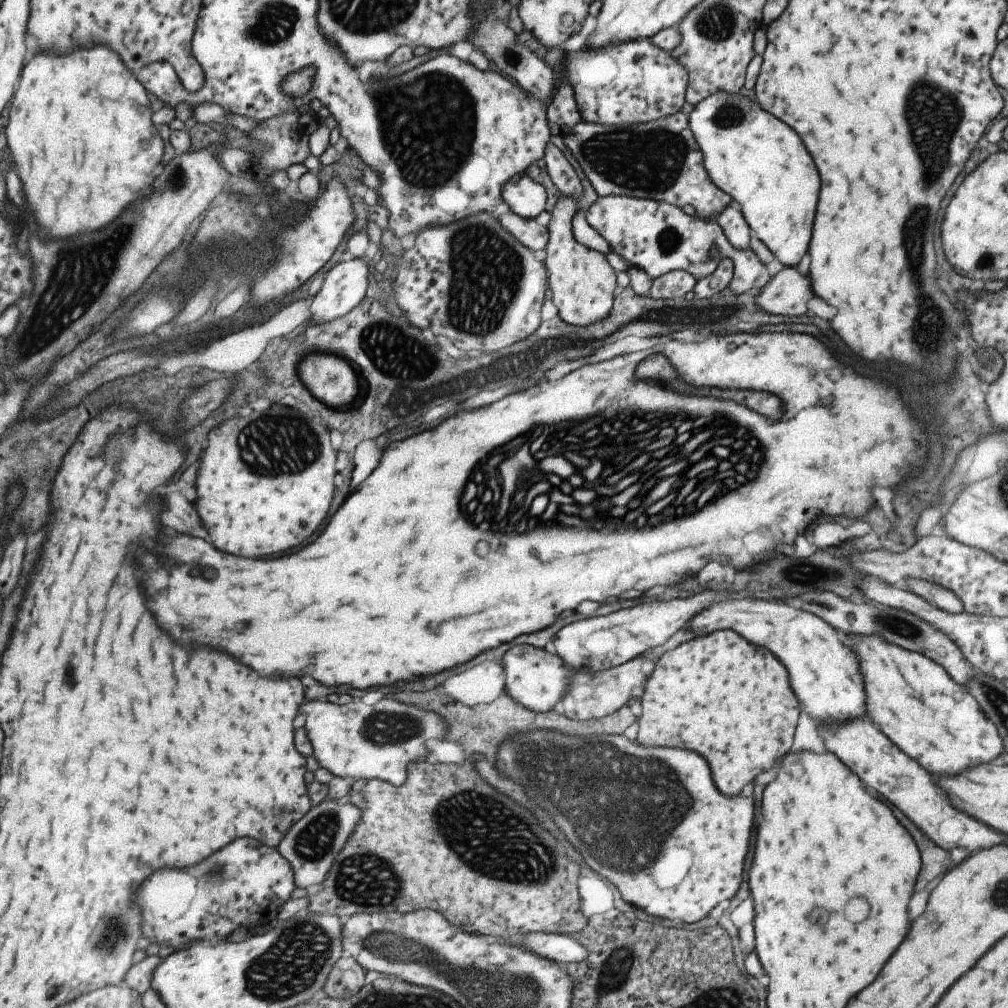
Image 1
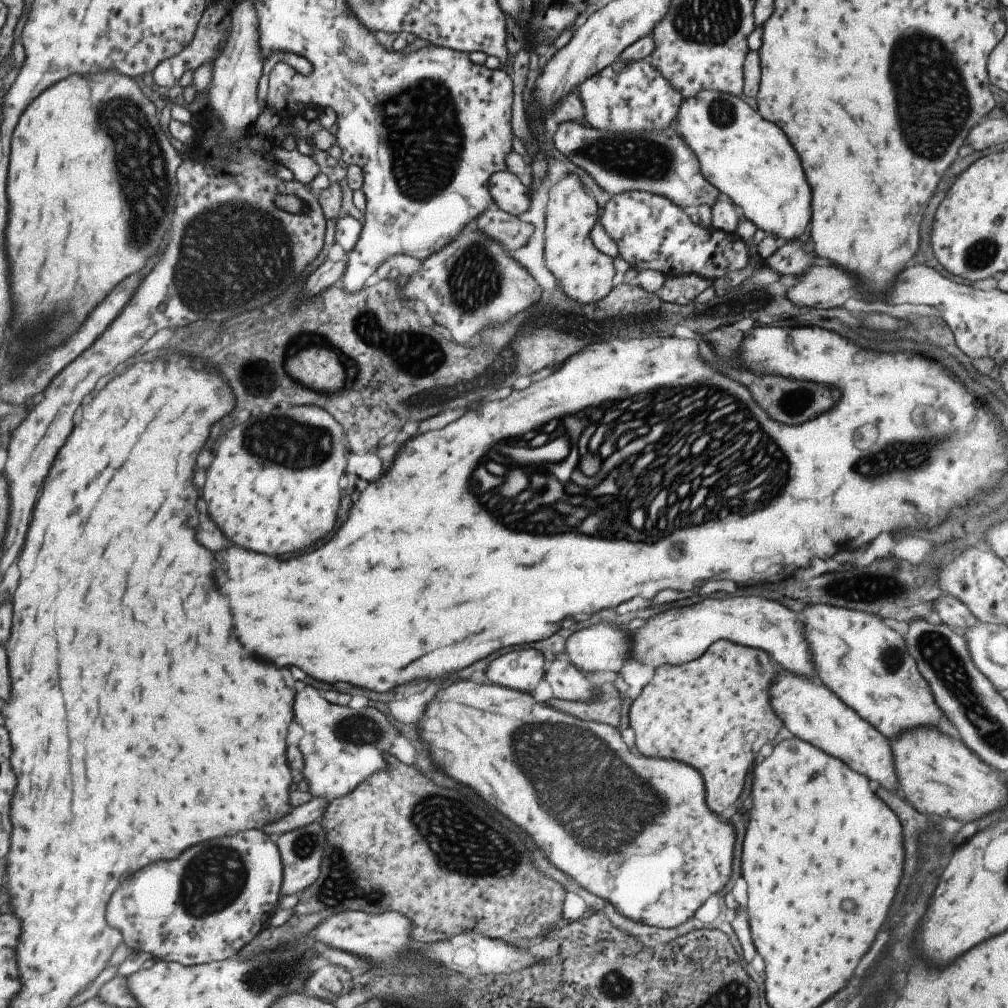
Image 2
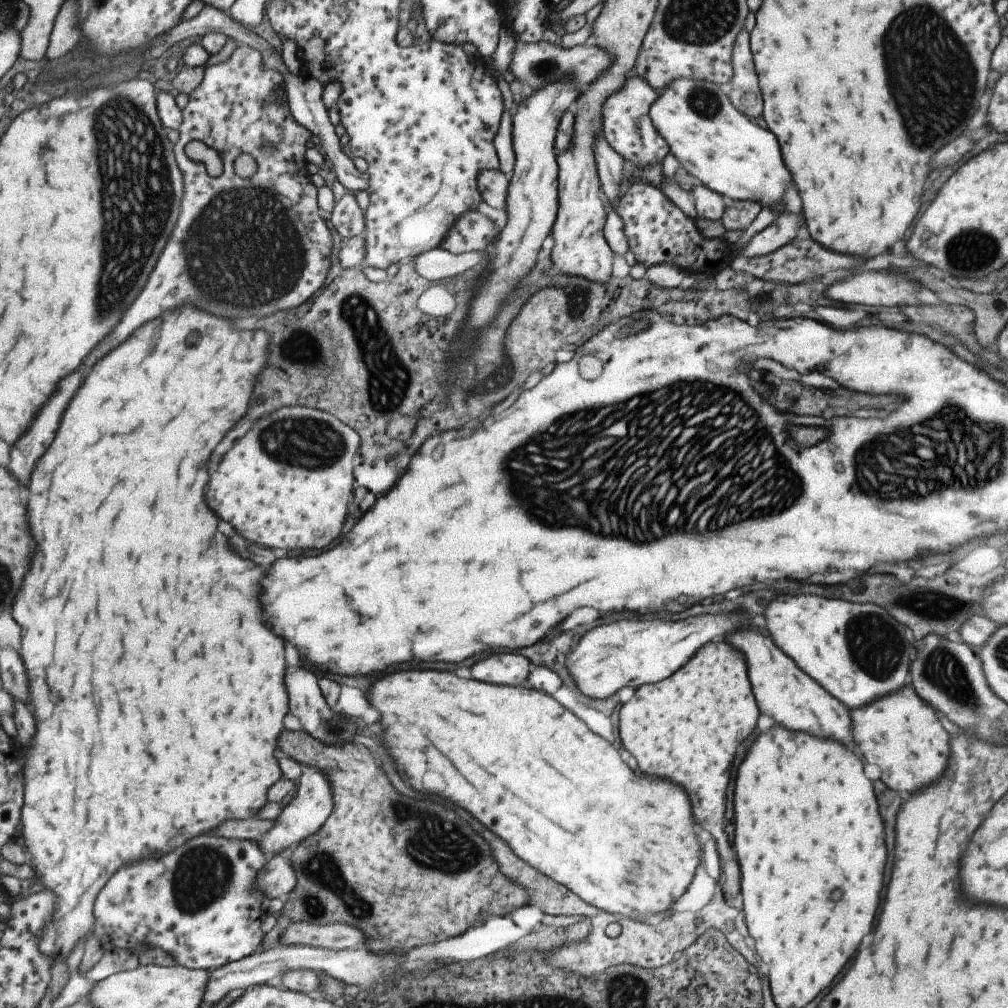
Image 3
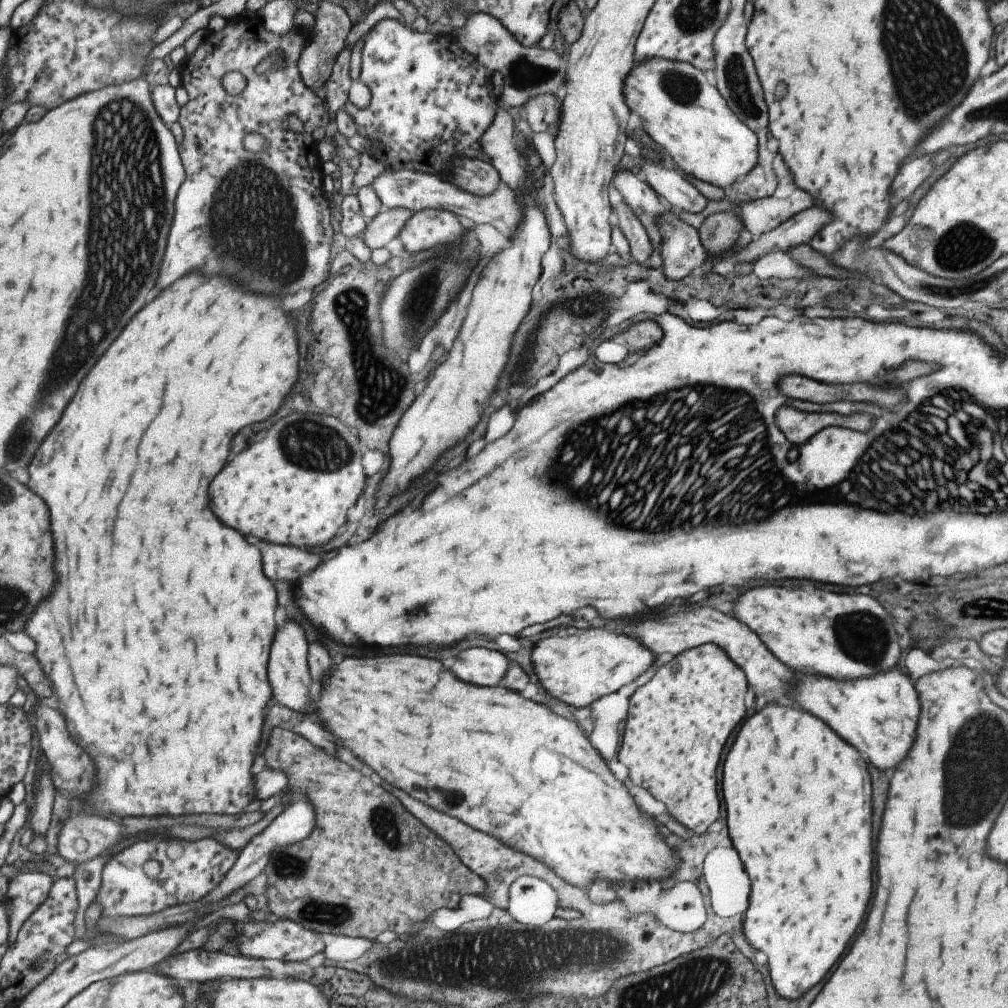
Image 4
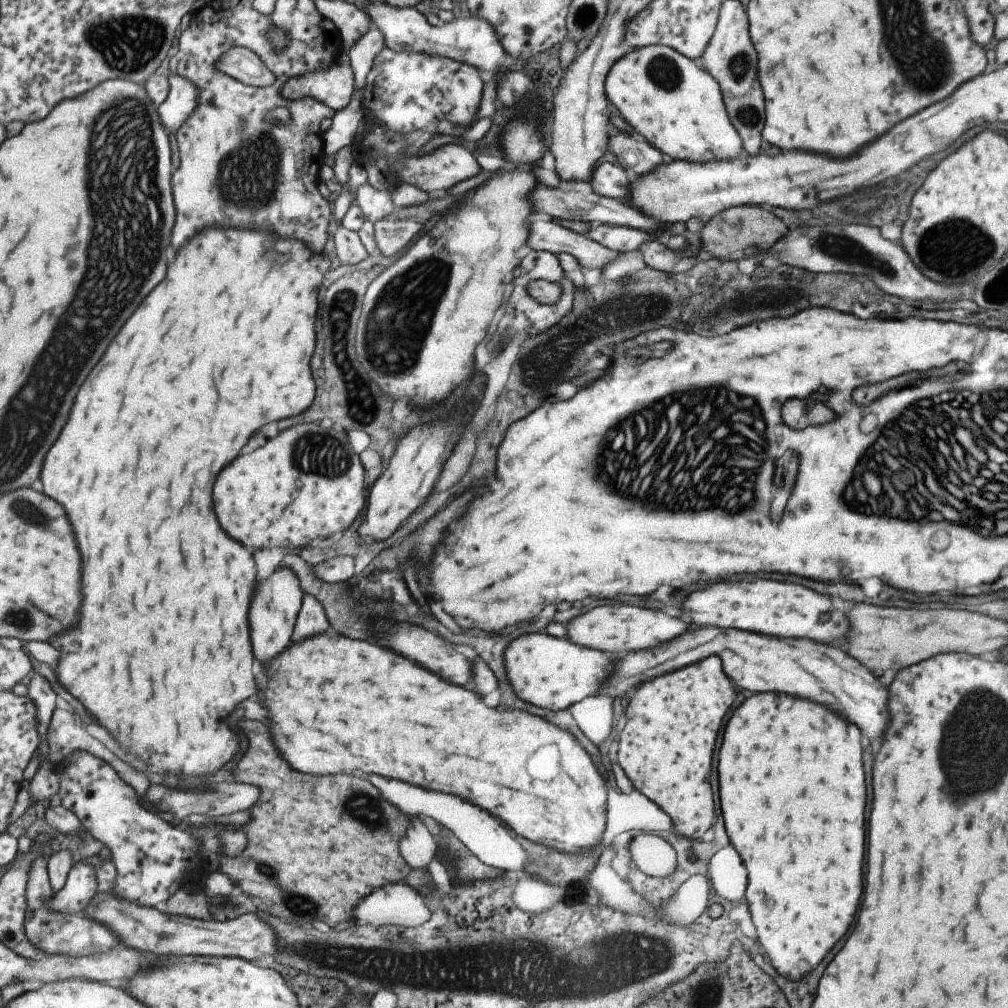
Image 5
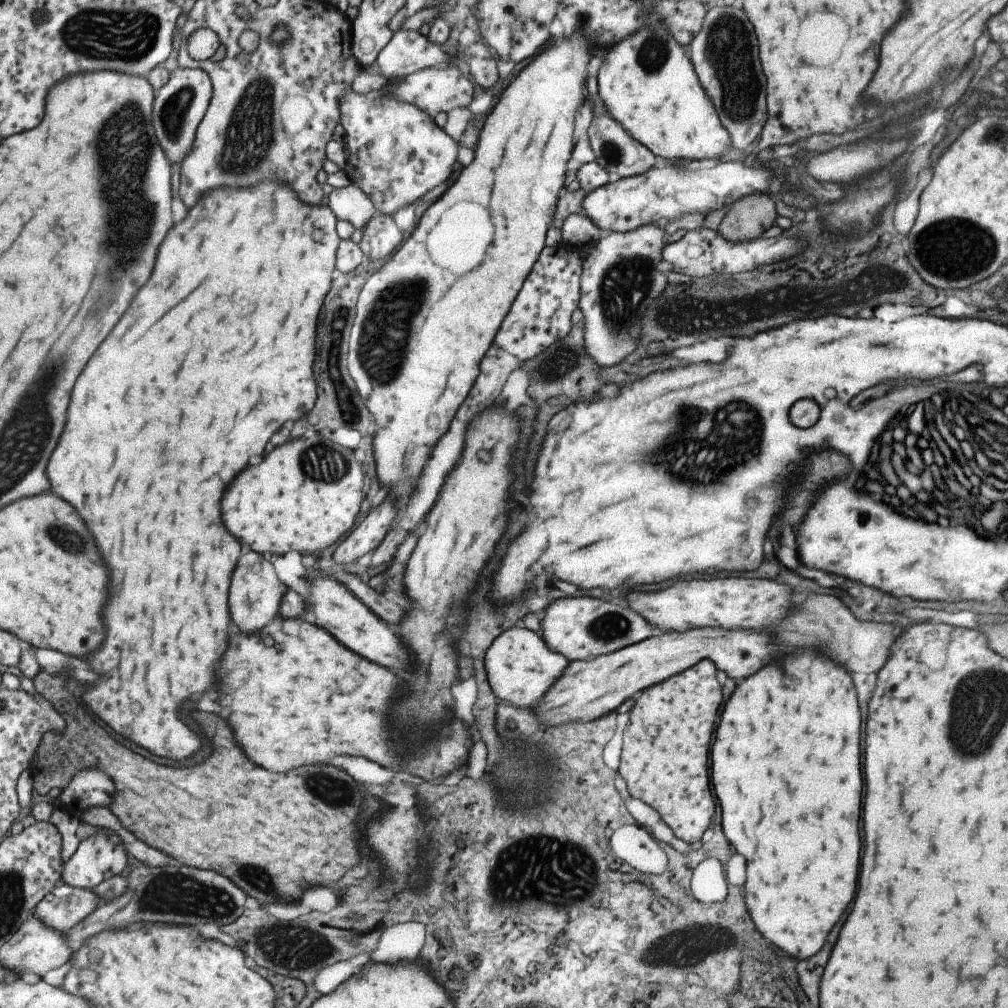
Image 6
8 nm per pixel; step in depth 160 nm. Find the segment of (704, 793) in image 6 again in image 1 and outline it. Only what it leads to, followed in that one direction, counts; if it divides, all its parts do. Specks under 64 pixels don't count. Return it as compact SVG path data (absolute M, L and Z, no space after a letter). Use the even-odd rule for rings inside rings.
M713 631L708 635L698 637L697 639L692 638L690 641L679 644L672 650L665 651L655 660L654 669L644 683L644 692L639 701L641 715L637 719L638 731L636 741L644 747L671 746L671 748L685 748L688 751L696 752L699 756L703 756L707 761L709 770L711 770L711 778L713 778L712 781L715 788L723 796L727 797L735 797L741 792L741 788L745 784L749 784L753 780L753 776L757 776L759 772L771 768L777 758L781 758L785 752L789 752L800 710L799 702L788 683L785 667L781 666L766 648L749 644L733 631Z

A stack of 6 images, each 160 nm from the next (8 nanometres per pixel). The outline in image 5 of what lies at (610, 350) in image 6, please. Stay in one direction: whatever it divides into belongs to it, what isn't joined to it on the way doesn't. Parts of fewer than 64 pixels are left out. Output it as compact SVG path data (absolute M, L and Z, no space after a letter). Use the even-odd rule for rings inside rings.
M531 214L527 246L531 250L547 251L554 255L566 252L575 257L583 268L598 270L598 274L599 271L603 272L605 265L620 255L620 251L608 249L579 233L560 227L554 221L537 220L537 214Z

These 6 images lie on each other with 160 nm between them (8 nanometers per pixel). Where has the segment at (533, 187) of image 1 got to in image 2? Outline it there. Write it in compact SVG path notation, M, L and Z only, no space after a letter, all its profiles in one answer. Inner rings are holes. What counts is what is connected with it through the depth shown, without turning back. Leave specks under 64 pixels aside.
M499 171L487 179L487 190L493 205L515 215L529 206L529 188L516 172Z

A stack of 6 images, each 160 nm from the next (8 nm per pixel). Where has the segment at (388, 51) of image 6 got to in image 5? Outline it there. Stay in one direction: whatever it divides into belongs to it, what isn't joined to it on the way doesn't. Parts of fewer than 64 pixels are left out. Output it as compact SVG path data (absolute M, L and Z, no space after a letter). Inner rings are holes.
M377 1L369 6L364 6L364 8L370 16L371 26L378 28L383 33L384 46L390 48L391 51L421 52L432 57L453 59L492 73L499 70L501 60L505 56L493 27L483 19L477 17L457 18L432 27L425 21L424 15L414 7L396 9Z

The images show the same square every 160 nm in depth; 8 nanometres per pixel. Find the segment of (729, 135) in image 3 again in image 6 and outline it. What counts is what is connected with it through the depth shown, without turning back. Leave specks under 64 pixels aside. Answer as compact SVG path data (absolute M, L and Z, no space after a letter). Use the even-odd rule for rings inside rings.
M645 23L634 33L618 40L604 54L599 68L593 71L598 95L610 117L613 117L639 144L648 148L656 158L687 158L698 163L717 158L727 146L731 147L727 131L717 118L711 101L703 92L685 50L663 25Z

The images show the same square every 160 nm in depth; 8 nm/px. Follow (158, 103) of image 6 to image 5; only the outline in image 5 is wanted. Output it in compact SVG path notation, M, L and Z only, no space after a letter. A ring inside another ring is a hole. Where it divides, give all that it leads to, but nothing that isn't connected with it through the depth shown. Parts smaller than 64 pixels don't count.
M241 47L222 52L217 59L216 70L254 87L266 87L274 81L271 71L255 53ZM171 73L167 78L169 90L157 105L159 124L167 134L174 136L176 130L186 121L186 118L195 110L198 90L196 86L182 76Z

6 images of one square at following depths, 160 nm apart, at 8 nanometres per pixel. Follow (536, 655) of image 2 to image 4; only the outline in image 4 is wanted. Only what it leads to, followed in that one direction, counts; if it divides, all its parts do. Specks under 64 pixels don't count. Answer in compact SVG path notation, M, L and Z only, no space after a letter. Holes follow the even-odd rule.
M469 648L455 656L451 672L467 684L495 686L504 677L507 667L508 658L504 654L485 648Z

